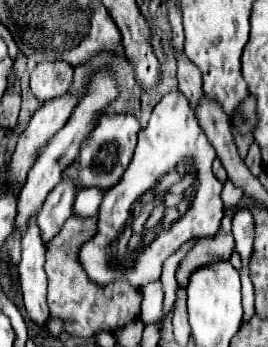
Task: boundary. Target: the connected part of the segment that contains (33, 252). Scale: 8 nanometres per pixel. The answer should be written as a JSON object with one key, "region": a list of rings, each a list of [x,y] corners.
{"region":[[[31,218],[21,238],[21,264],[19,284],[25,302],[25,312],[31,322],[43,326],[47,316],[47,276],[43,276],[43,238],[37,218]]]}

